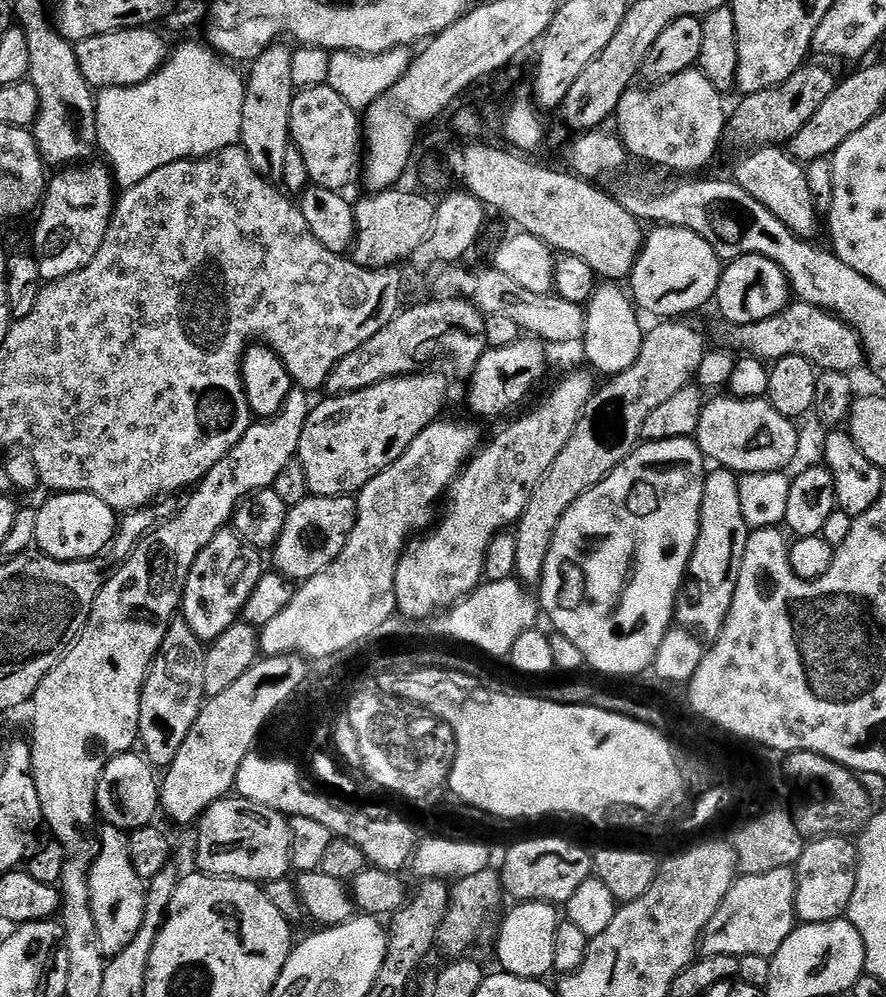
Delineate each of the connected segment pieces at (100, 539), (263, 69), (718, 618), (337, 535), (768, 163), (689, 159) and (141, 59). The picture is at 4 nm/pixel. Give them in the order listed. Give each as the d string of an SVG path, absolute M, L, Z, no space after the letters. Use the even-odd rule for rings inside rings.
M57 492L37 511L35 547L55 560L89 560L101 555L118 527L117 513L102 498L81 492Z
M287 43L271 44L258 58L251 61L249 72L246 72L244 101L242 102L242 126L240 127L239 147L246 150L250 166L263 178L280 182L283 178L282 166L285 153L290 145L290 110L296 97L296 87L292 81L293 49Z
M717 467L702 480L699 532L693 544L688 569L676 595L674 620L681 629L711 642L722 630L730 602L734 598L734 561L738 556L736 531L744 519L740 513L740 486L738 476L727 468Z
M309 494L302 502L289 507L286 526L282 526L282 534L278 538L278 542L270 549L271 567L281 576L293 582L303 582L314 578L314 574L326 570L326 566L330 566L330 562L334 562L334 558L338 558L338 554L342 554L342 546L346 546L346 542L350 538L350 530L354 530L355 525L356 501L352 496Z
M783 147L753 148L745 151L744 156L730 172L731 179L735 180L750 198L762 202L778 222L782 222L801 238L812 238L816 232L816 210L812 206L814 197L808 190L808 179L805 165L799 160L792 159Z
M688 68L682 74L674 74L674 78L666 78L658 84L651 86L633 86L628 89L616 107L614 117L615 131L618 133L620 143L628 152L629 157L645 160L648 164L657 164L660 168L669 168L672 172L680 174L696 174L699 168L704 168L716 156L720 148L720 139L726 136L726 108L724 112L725 97L714 85L710 78L696 68Z
M155 27L147 28L123 28L110 34L98 34L94 38L86 38L75 45L78 54L78 66L82 66L82 78L91 84L93 89L105 88L133 88L142 82L146 82L164 64L166 48L164 52L164 40L156 33Z

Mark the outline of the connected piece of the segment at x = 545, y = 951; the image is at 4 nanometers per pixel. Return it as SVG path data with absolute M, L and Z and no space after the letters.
M526 900L511 905L513 908L504 916L500 933L496 936L496 960L501 969L518 978L544 980L547 972L554 969L554 946L556 934L562 923L557 905Z

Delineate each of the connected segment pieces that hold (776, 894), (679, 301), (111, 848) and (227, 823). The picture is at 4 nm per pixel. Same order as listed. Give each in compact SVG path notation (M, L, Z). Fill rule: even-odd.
M791 867L773 870L768 874L757 876L741 875L730 886L726 898L722 898L722 904L710 918L710 922L704 928L702 935L702 952L704 956L759 956L771 957L790 938L793 928L797 927L796 919L796 874Z
M656 226L651 229L652 233L643 237L640 246L640 253L636 256L636 261L632 267L630 275L630 296L635 307L641 313L649 312L652 318L684 318L687 312L696 312L699 308L704 308L713 303L716 299L718 282L722 271L722 261L716 251L694 230L685 228L669 228L667 226Z
M109 826L99 829L98 851L88 881L90 906L94 923L98 926L98 942L105 957L117 956L122 950L126 950L126 946L130 946L130 942L134 942L134 934L138 934L138 926L142 926L146 891L145 881L138 878L132 865L128 836L123 831Z
M229 794L224 797L223 800L214 802L204 812L204 815L200 817L198 821L198 827L195 829L196 832L196 864L201 873L205 876L221 876L227 880L249 880L251 884L259 884L261 886L267 886L274 883L276 880L283 880L289 873L293 871L292 867L292 831L288 825L289 817L285 816L284 813L278 810L270 810L270 806L262 806L258 802L253 800L242 800L235 794Z

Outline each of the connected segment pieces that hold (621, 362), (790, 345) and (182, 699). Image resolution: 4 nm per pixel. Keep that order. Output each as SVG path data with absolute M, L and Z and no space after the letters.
M612 282L601 283L587 300L584 313L582 345L584 356L588 359L587 367L604 378L622 374L622 370L628 370L634 364L646 331L645 325L640 325L641 317L633 301L626 295L625 289L623 292L620 288L623 287Z
M799 302L789 303L788 307L770 318L739 325L738 330L733 332L736 333L730 341L731 347L741 353L765 362L797 356L810 362L821 373L852 372L859 364L861 367L866 358L864 347L860 343L860 334L851 324L824 308Z
M182 618L173 619L166 630L166 638L162 638L162 646L146 674L146 682L142 686L142 702L138 714L138 737L139 747L142 749L142 756L156 770L166 770L174 762L178 749L182 742L186 742L186 734L190 734L190 726L198 718L198 714L205 706L206 697L204 694L204 653L205 645L196 637L194 630L186 626Z

